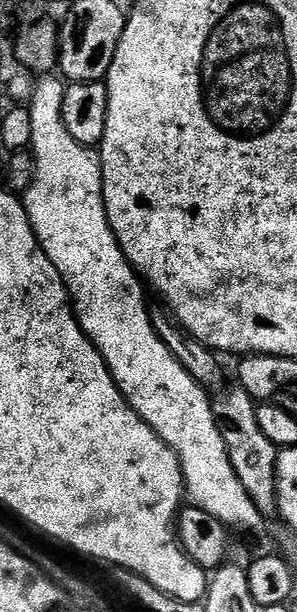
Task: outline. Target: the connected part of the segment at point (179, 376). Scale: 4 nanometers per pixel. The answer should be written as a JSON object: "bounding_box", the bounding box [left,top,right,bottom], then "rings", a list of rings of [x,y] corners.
{"bounding_box":[21,75,268,533],"rings":[[[47,75],[34,86],[29,102],[33,119],[33,139],[29,149],[34,156],[34,173],[27,192],[21,197],[29,215],[29,223],[45,255],[49,255],[53,267],[57,267],[63,276],[67,296],[79,326],[103,356],[103,362],[113,375],[121,395],[131,404],[133,411],[137,411],[137,415],[141,415],[141,419],[149,423],[149,427],[153,427],[153,431],[157,431],[157,435],[161,435],[161,439],[165,439],[168,447],[179,456],[186,500],[194,508],[213,515],[213,519],[221,519],[221,523],[232,530],[248,529],[251,533],[263,533],[267,529],[268,518],[256,507],[253,499],[249,499],[249,491],[241,487],[241,479],[237,479],[233,471],[225,439],[221,439],[217,419],[211,410],[208,390],[198,385],[193,375],[189,375],[189,371],[185,371],[185,367],[173,359],[173,351],[165,347],[153,327],[151,309],[143,298],[144,282],[121,251],[107,218],[103,198],[103,164],[99,161],[98,152],[77,143],[77,139],[73,139],[73,135],[69,135],[69,130],[65,128],[61,107],[65,103],[66,90],[67,85],[58,76]]]}

